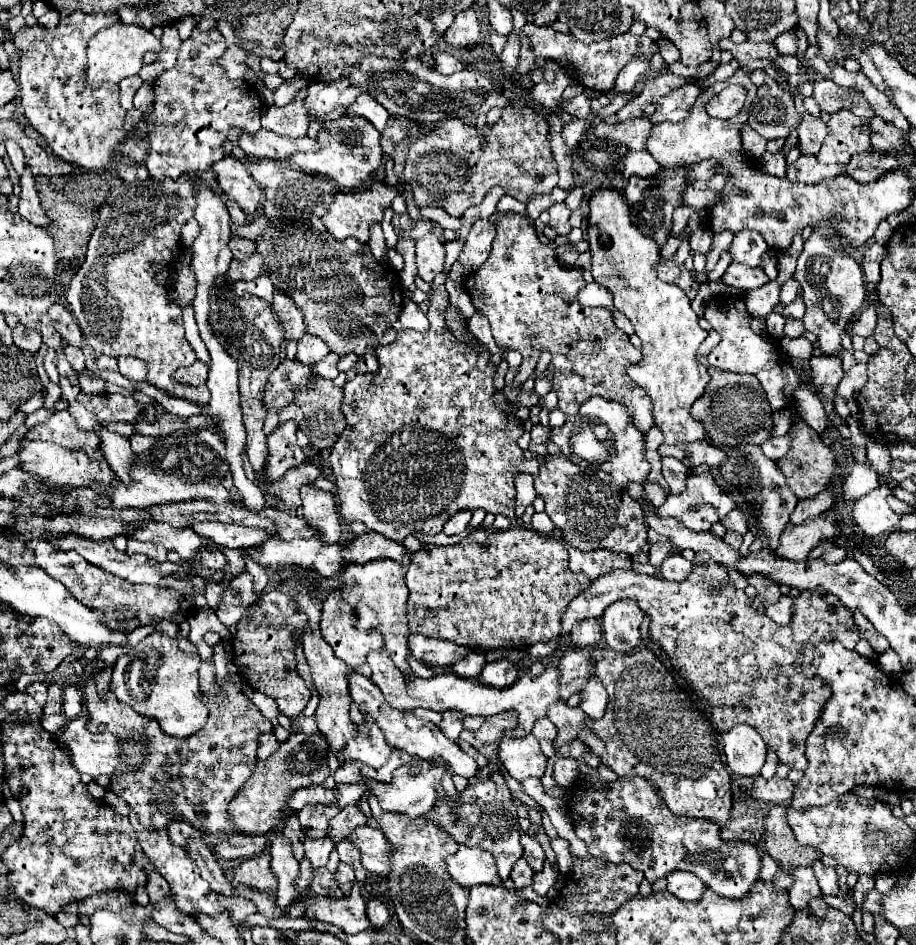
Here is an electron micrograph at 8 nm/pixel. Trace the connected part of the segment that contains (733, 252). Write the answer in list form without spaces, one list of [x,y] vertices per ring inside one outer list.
[[[744,229],[740,233],[734,233],[734,241],[730,245],[730,257],[734,263],[744,263],[750,267],[756,267],[762,263],[766,253],[770,251],[768,243],[758,231]]]

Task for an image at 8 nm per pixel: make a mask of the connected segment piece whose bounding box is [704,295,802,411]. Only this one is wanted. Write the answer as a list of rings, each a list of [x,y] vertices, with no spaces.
[[[730,295],[714,297],[706,305],[704,319],[712,325],[714,331],[718,331],[722,335],[722,341],[708,355],[708,363],[712,367],[720,367],[724,371],[734,371],[734,373],[756,375],[760,379],[774,411],[792,403],[792,393],[798,385],[802,385],[802,379],[796,373],[796,369],[792,367],[792,363],[788,363],[784,357],[780,357],[778,351],[766,351],[770,343],[750,329],[750,313],[746,311],[744,299],[730,297]]]

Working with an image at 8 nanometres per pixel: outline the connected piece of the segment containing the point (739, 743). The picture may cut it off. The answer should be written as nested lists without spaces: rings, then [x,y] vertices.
[[[742,723],[724,733],[724,753],[728,771],[758,777],[766,759],[766,743],[754,727]]]

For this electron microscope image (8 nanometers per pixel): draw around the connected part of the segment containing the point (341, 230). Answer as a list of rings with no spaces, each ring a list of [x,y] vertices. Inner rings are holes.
[[[374,181],[374,183],[368,183],[366,187],[362,189],[356,189],[356,191],[348,191],[348,193],[336,193],[332,205],[328,207],[328,213],[322,217],[326,229],[330,235],[334,235],[338,241],[344,241],[346,237],[356,237],[358,241],[366,243],[368,241],[368,235],[370,235],[370,225],[372,223],[378,223],[382,219],[382,213],[384,209],[392,203],[392,199],[398,195],[396,187],[388,185],[388,183],[380,183],[380,181]]]

